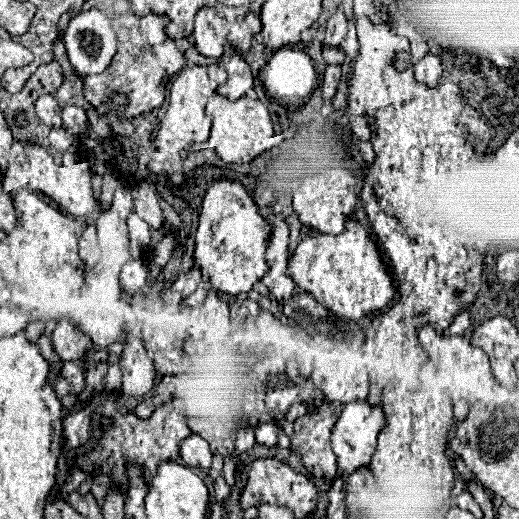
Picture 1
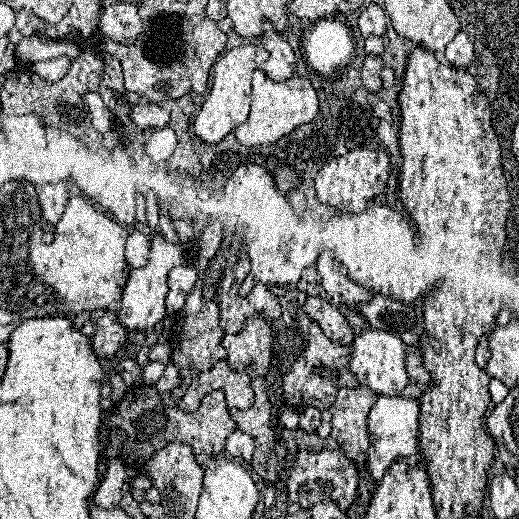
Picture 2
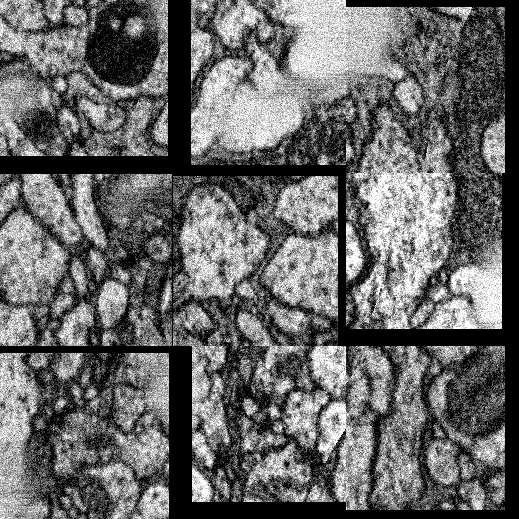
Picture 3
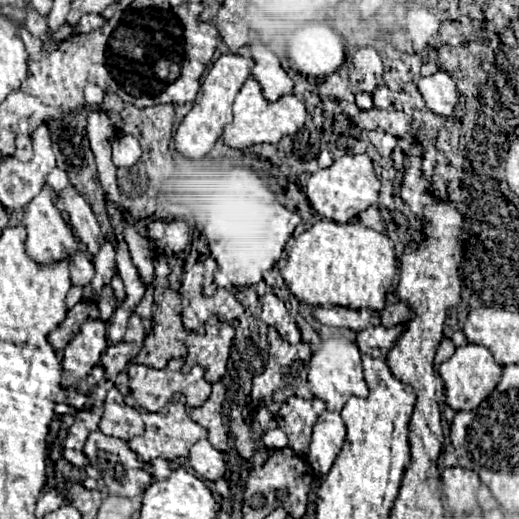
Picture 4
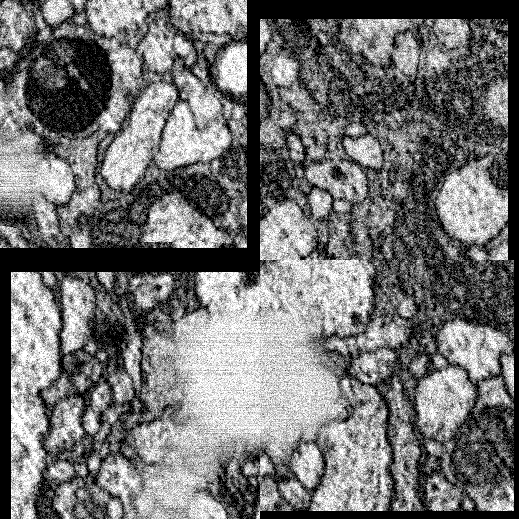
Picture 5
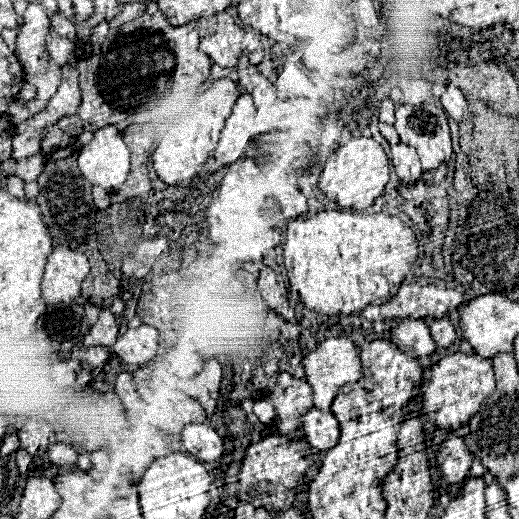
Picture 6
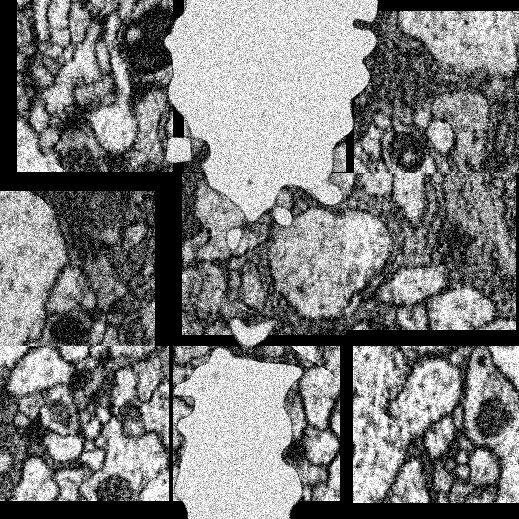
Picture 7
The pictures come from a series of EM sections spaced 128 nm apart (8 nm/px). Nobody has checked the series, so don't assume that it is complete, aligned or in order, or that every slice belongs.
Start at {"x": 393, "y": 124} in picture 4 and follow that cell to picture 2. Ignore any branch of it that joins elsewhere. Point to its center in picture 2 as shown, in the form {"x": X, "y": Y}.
{"x": 371, "y": 74}

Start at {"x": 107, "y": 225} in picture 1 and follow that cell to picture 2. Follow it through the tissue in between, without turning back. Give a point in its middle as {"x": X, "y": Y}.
{"x": 144, "y": 298}

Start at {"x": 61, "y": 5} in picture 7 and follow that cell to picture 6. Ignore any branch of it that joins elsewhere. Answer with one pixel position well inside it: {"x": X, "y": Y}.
{"x": 31, "y": 49}

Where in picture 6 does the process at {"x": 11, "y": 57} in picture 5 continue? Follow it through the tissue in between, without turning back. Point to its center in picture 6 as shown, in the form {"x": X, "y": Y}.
{"x": 64, "y": 27}

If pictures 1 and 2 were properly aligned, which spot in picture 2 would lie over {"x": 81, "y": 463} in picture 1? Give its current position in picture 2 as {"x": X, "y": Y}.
{"x": 124, "y": 463}

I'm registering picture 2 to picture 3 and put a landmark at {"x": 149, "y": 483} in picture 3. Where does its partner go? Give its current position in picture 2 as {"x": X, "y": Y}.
{"x": 217, "y": 461}

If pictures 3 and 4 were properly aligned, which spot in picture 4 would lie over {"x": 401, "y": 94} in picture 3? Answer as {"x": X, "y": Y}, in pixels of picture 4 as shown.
{"x": 434, "y": 78}

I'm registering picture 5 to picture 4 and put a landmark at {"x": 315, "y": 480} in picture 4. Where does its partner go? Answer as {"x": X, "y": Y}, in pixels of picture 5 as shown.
{"x": 299, "y": 505}

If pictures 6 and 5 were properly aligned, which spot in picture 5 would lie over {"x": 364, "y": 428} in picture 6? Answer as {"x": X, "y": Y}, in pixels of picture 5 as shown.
{"x": 351, "y": 462}

